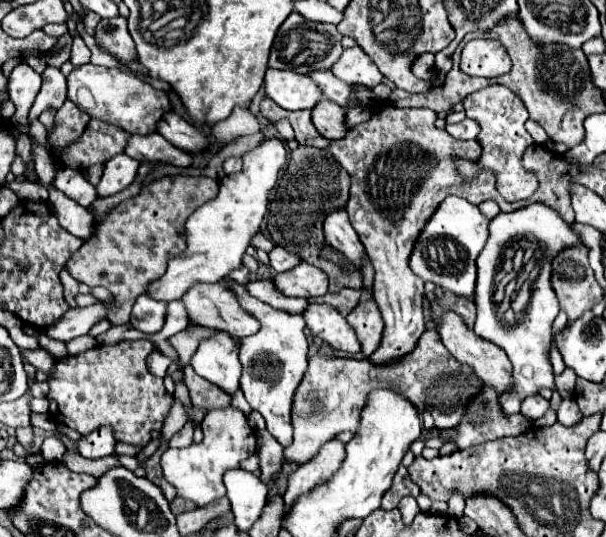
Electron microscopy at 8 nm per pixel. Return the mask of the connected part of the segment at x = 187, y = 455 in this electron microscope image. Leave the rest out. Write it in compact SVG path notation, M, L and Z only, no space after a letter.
M213 409L203 419L203 441L199 445L189 445L185 449L167 449L161 457L161 467L165 479L177 489L177 495L197 503L199 507L211 503L225 495L223 473L227 469L237 469L243 459L257 451L255 431L249 427L245 413L239 409Z

